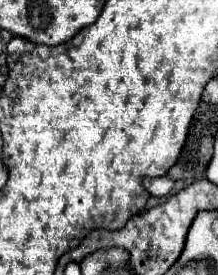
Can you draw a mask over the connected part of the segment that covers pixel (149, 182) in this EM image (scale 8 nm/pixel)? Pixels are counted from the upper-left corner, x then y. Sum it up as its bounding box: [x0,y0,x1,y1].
[142,177,174,197]

